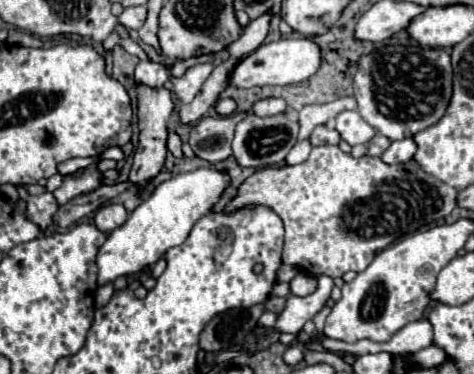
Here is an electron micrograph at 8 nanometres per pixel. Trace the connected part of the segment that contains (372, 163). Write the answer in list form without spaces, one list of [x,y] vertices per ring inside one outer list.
[[[316,146],[310,152],[310,158],[296,166],[278,166],[262,168],[254,172],[240,188],[238,194],[228,202],[226,210],[238,210],[242,206],[264,204],[272,208],[284,222],[286,240],[284,240],[284,264],[292,264],[302,272],[314,276],[344,276],[348,270],[362,272],[374,260],[374,256],[396,242],[398,238],[412,234],[420,228],[442,222],[456,208],[458,190],[444,184],[442,180],[426,174],[414,160],[404,164],[386,164],[374,156],[354,158],[344,154],[338,146]]]

